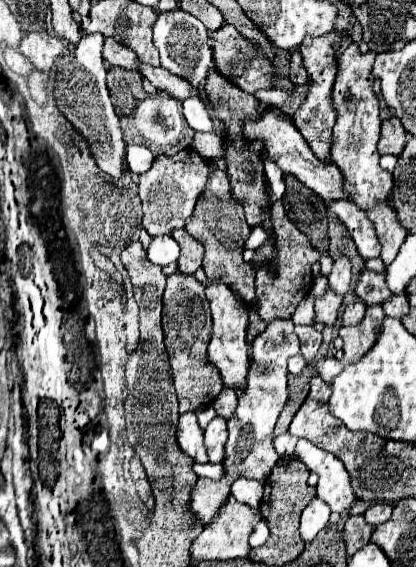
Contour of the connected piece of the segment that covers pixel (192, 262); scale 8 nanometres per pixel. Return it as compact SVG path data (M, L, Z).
M174 230L172 238L180 244L178 270L182 274L194 274L198 268L202 268L204 246L198 240L194 240L186 230Z

